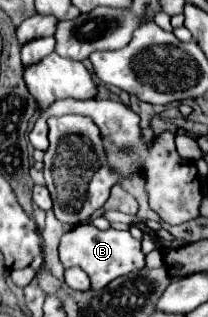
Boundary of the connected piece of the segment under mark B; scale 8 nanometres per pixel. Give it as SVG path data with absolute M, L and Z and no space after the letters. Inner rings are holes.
M85 224L77 230L69 230L63 234L61 244L59 244L59 258L65 268L83 268L89 278L91 278L91 288L101 290L105 288L111 280L125 276L133 270L141 270L145 266L145 254L141 252L141 240L133 238L131 232L121 232L121 230L97 230L93 224Z

